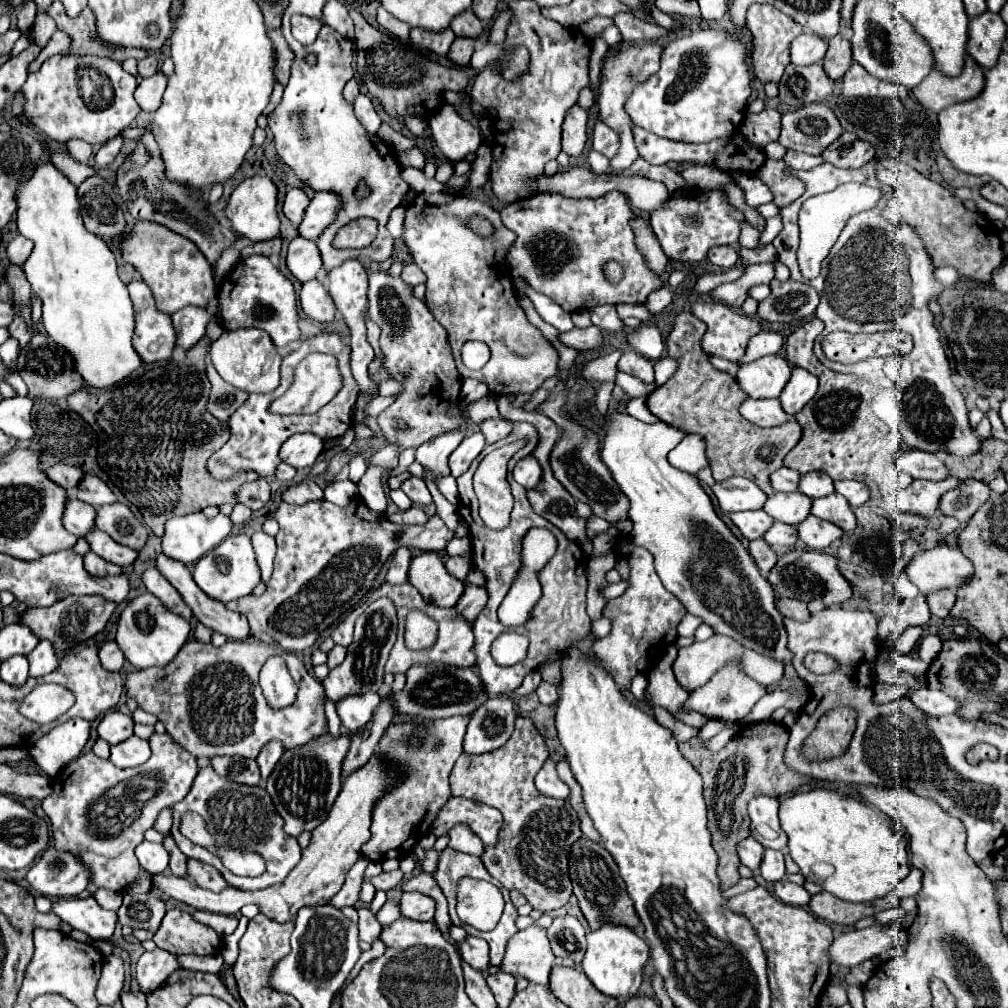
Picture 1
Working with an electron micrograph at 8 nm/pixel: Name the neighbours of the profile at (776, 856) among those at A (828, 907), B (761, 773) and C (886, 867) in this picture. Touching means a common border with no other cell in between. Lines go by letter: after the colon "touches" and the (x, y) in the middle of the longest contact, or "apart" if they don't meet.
A: apart
B: apart
C: touches (775, 849)

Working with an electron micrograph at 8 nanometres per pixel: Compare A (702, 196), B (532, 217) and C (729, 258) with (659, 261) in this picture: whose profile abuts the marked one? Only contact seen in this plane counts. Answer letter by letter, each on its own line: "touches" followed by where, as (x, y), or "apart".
A: touches (659, 244)
B: touches (642, 252)
C: apart

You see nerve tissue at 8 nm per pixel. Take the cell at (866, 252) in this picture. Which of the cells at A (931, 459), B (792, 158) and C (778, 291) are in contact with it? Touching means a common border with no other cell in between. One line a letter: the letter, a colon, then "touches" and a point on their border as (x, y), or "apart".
A: touches (924, 450)
B: touches (804, 170)
C: touches (809, 286)

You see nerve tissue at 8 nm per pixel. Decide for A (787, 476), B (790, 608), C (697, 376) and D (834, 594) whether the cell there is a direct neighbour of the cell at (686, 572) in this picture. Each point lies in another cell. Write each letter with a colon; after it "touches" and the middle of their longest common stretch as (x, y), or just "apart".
A: apart
B: touches (777, 608)
C: touches (672, 425)
D: touches (771, 586)

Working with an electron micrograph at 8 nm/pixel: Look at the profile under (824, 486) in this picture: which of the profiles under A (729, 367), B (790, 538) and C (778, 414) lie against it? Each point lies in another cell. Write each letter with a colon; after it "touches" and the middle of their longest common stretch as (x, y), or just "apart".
A: apart
B: apart
C: apart

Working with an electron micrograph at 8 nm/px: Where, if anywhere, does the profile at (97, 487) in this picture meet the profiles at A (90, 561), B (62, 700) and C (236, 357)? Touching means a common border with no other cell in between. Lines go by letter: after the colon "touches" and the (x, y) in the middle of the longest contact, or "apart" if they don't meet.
A: apart
B: apart
C: apart

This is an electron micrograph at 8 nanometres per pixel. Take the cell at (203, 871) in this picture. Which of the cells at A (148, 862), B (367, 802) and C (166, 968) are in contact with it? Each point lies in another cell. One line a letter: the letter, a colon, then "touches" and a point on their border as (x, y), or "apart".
A: apart
B: touches (206, 888)
C: apart

